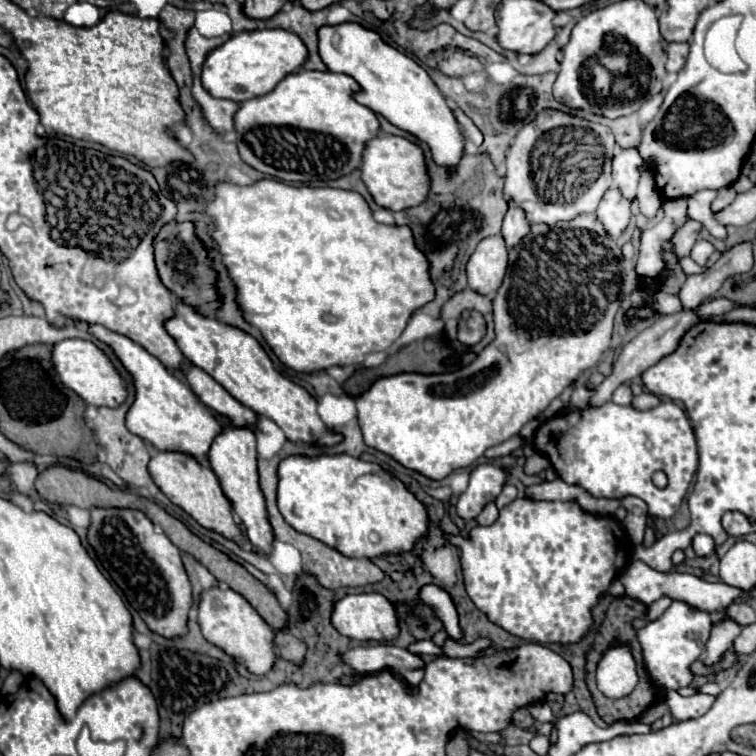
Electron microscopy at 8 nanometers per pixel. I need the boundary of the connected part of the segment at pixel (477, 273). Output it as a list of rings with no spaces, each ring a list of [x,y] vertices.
[[[503,235],[483,239],[467,261],[469,287],[481,295],[493,295],[507,273],[507,245]]]

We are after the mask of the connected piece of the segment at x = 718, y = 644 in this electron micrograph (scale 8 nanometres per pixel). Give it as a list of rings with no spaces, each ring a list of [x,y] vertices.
[[[721,619],[719,623],[715,623],[711,629],[709,641],[705,645],[706,654],[703,663],[707,667],[713,663],[719,663],[735,643],[735,637],[739,637],[739,633],[741,633],[741,627],[731,619]]]

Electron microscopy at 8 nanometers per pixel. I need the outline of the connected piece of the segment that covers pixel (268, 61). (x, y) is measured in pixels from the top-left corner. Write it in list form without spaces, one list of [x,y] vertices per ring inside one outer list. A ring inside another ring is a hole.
[[[263,29],[263,31],[243,31],[233,35],[221,47],[209,53],[203,65],[203,87],[221,99],[231,101],[247,101],[247,97],[261,97],[263,93],[271,93],[276,85],[291,69],[303,67],[307,61],[305,43],[295,37],[295,33],[285,29]]]

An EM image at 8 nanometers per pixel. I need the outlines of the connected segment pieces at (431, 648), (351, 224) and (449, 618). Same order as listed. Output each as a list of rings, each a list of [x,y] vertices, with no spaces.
[[[413,641],[407,649],[417,655],[441,655],[441,647],[437,647],[433,641]]]
[[[263,179],[257,181],[251,187],[239,187],[233,183],[219,183],[215,189],[215,199],[205,209],[207,215],[213,217],[215,223],[215,243],[219,245],[225,263],[229,265],[231,275],[237,281],[237,293],[239,303],[245,311],[245,319],[259,327],[265,341],[273,349],[273,353],[285,363],[289,369],[303,371],[303,373],[317,373],[325,371],[333,365],[357,365],[363,363],[365,355],[385,351],[389,345],[393,345],[401,333],[405,331],[411,315],[435,299],[435,285],[431,281],[427,257],[423,257],[423,251],[415,245],[415,239],[411,237],[411,227],[403,225],[383,225],[373,219],[373,211],[367,205],[367,201],[355,193],[355,191],[343,191],[343,189],[329,189],[329,187],[295,187],[287,183],[279,183],[275,179]]]
[[[427,583],[419,589],[419,599],[433,609],[433,613],[439,617],[439,621],[443,623],[447,635],[455,641],[461,639],[463,631],[459,627],[459,615],[457,615],[457,609],[455,609],[455,603],[451,599],[451,595],[439,587],[439,585],[433,585],[433,583]]]

